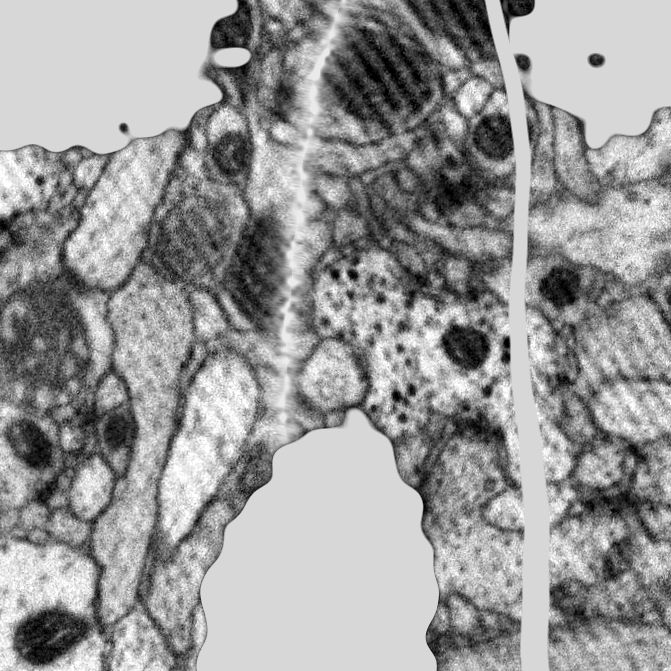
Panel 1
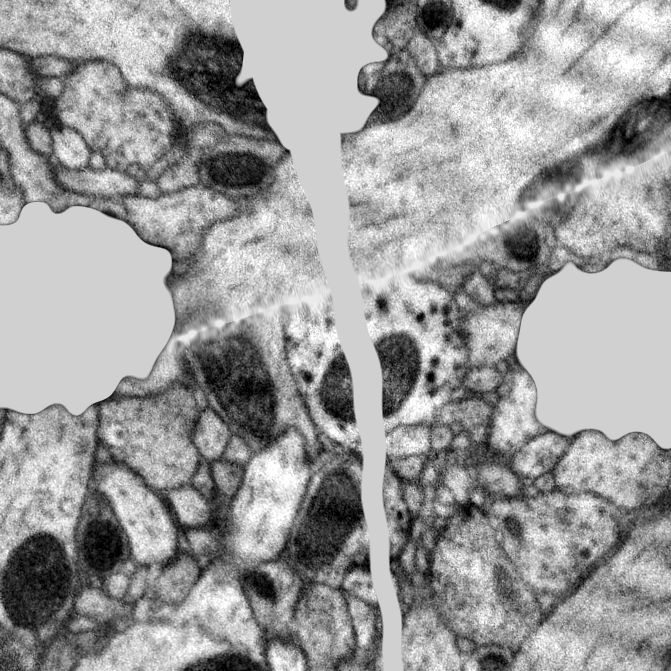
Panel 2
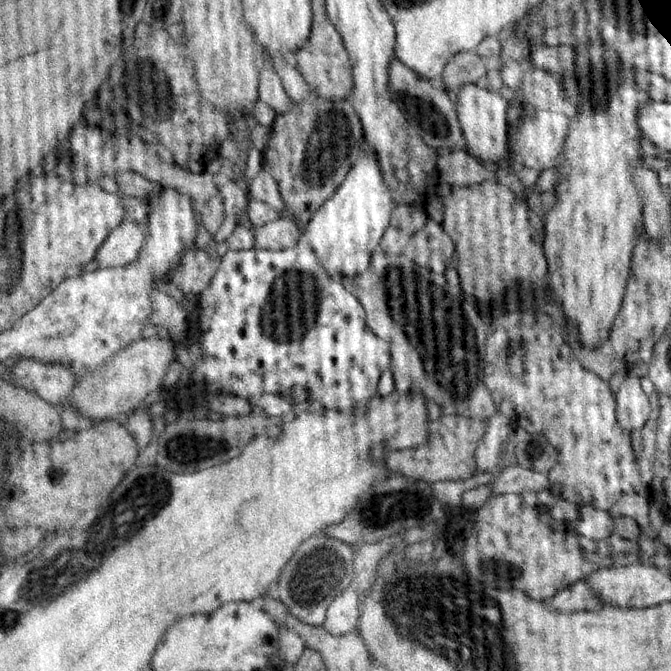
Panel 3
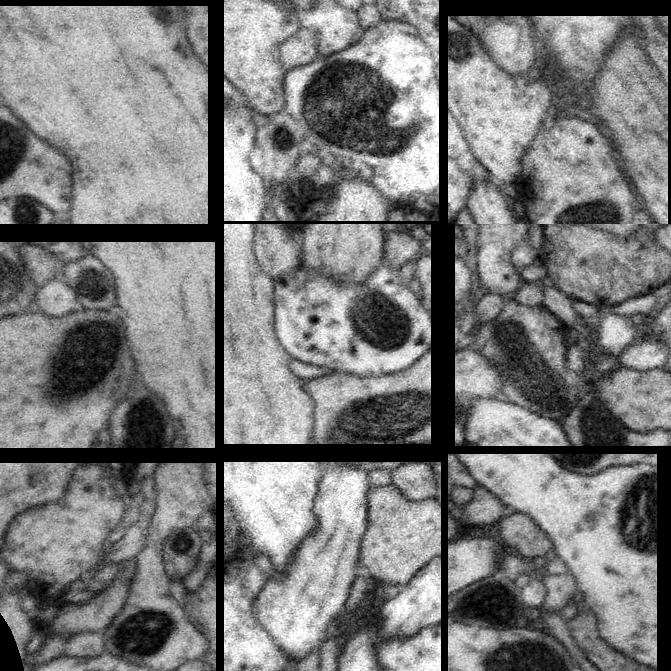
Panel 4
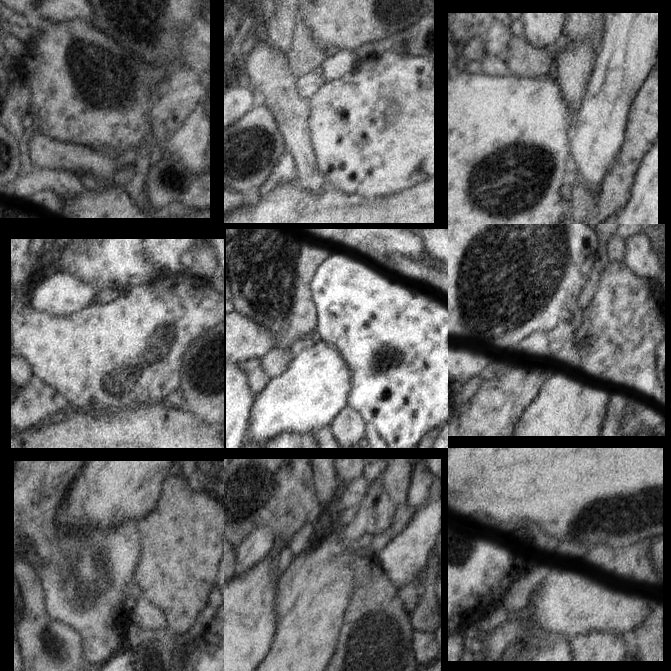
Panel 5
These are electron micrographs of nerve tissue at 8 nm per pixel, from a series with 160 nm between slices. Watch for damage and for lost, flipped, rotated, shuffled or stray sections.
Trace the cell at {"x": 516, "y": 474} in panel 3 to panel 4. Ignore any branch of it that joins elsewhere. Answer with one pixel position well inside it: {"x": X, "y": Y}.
{"x": 95, "y": 615}

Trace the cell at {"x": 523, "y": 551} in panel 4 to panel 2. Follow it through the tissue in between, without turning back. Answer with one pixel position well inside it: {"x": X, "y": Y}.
{"x": 177, "y": 578}

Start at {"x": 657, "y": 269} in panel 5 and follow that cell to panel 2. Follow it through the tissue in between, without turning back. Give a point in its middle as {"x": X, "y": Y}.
{"x": 70, "y": 149}

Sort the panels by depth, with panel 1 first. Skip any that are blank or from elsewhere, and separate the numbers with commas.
1, 5, 3, 2, 4

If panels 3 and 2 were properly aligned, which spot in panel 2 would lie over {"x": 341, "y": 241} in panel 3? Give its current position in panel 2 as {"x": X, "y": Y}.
{"x": 312, "y": 431}

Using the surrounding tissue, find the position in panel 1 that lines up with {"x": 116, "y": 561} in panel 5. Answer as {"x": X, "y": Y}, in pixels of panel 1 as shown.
{"x": 74, "y": 348}

